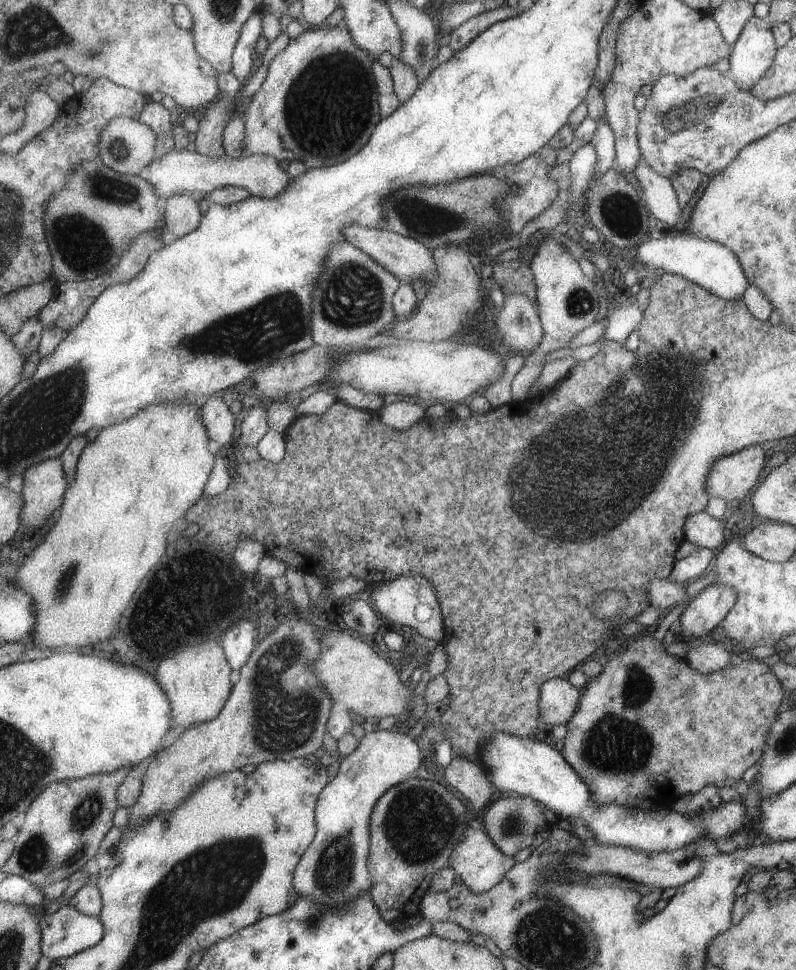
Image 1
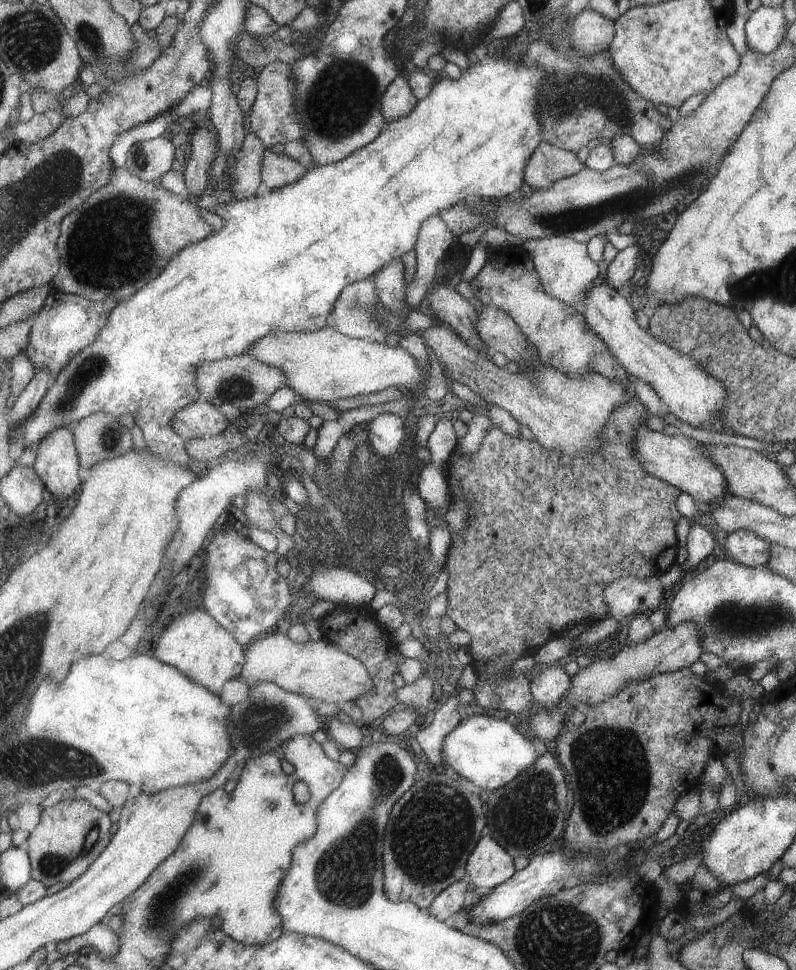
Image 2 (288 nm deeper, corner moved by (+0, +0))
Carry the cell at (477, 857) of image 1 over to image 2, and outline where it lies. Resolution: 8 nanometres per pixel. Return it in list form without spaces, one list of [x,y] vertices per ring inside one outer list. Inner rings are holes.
[[[491,834],[481,838],[467,864],[467,874],[473,878],[473,884],[489,890],[509,882],[517,872],[511,852],[507,852],[507,848],[503,848],[503,844],[499,844]]]

